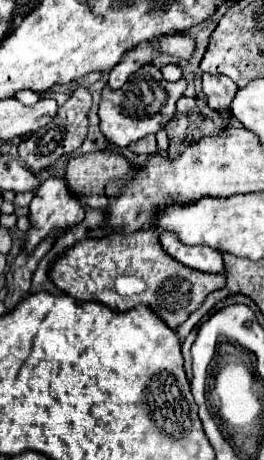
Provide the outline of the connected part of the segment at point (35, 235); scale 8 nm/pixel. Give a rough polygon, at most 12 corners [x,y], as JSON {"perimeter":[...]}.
{"perimeter":[[65,177],[47,179],[29,205],[31,251],[43,237],[79,223],[81,201]]}

